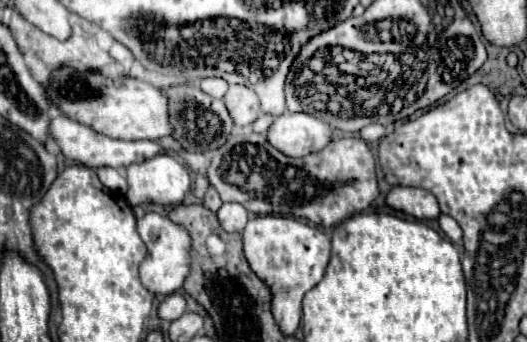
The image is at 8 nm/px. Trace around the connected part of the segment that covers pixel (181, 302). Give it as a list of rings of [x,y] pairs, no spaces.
[[[173,293],[159,305],[159,317],[167,319],[167,321],[175,321],[185,313],[185,309],[187,309],[185,297],[179,293]]]

